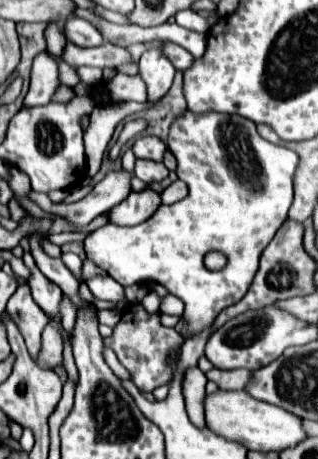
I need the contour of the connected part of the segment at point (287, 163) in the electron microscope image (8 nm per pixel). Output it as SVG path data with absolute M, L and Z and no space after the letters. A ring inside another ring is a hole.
M189 110L173 122L169 134L169 150L177 158L175 174L187 184L189 194L171 206L159 206L157 212L143 224L129 228L107 224L91 232L85 238L85 254L121 286L155 282L165 286L173 296L181 298L185 302L183 320L189 324L187 336L191 336L213 324L223 308L239 302L247 294L259 268L259 256L263 248L287 220L299 156L285 146L277 146L261 138L255 130L255 124L247 118L215 112L193 114ZM211 250L219 250L227 256L227 266L219 272L211 272L203 264L205 254Z

